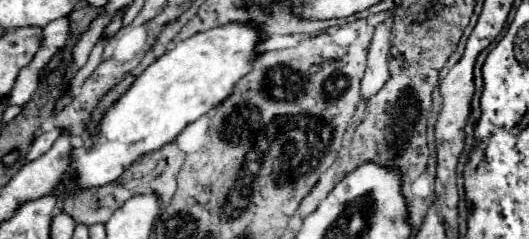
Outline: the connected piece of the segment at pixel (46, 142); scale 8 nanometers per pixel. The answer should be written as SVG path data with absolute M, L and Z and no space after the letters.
M50 130L50 132L40 134L40 136L32 142L30 152L28 152L28 156L26 156L26 162L32 162L32 160L40 158L44 152L48 152L48 150L52 148L52 144L56 142L58 136L60 136L60 130Z

